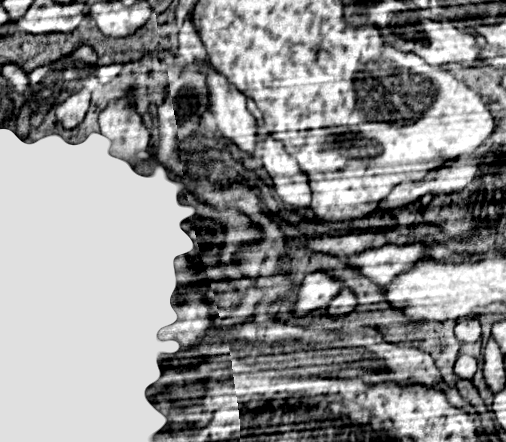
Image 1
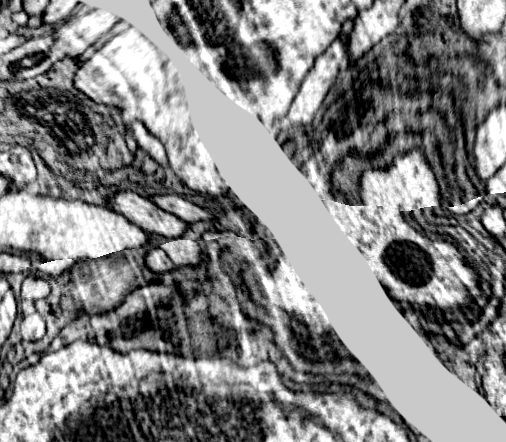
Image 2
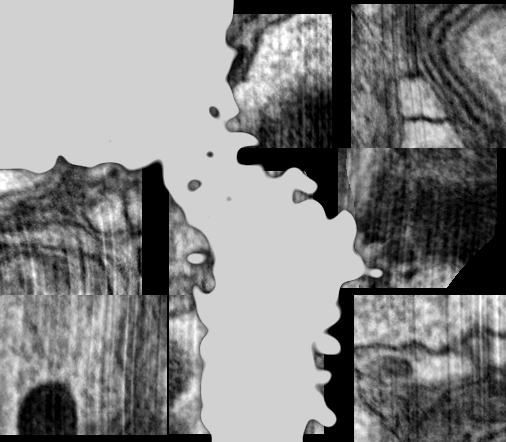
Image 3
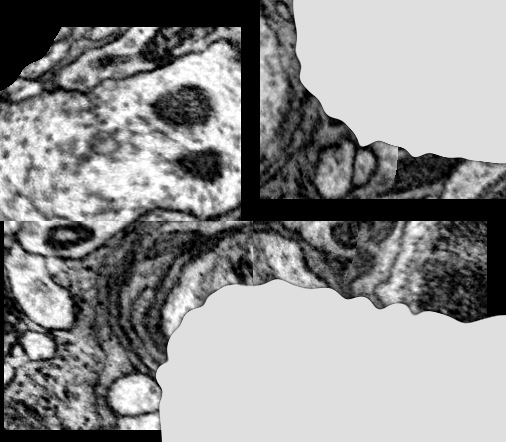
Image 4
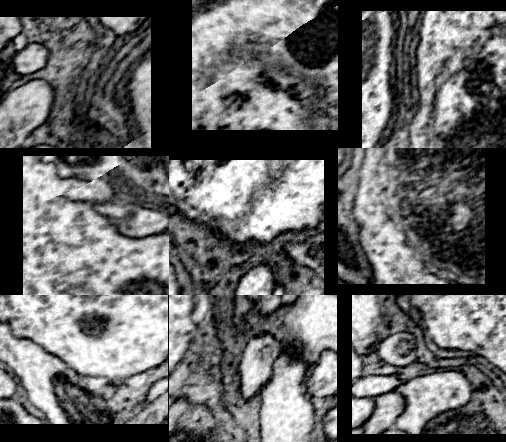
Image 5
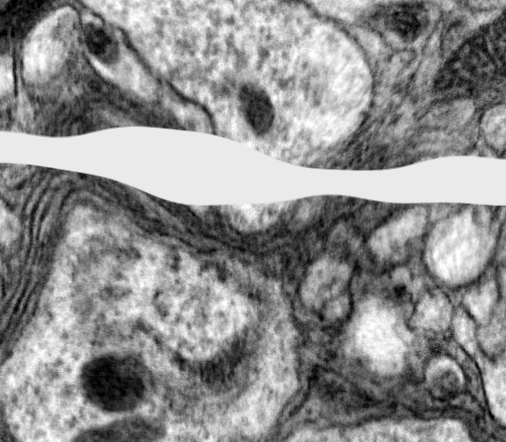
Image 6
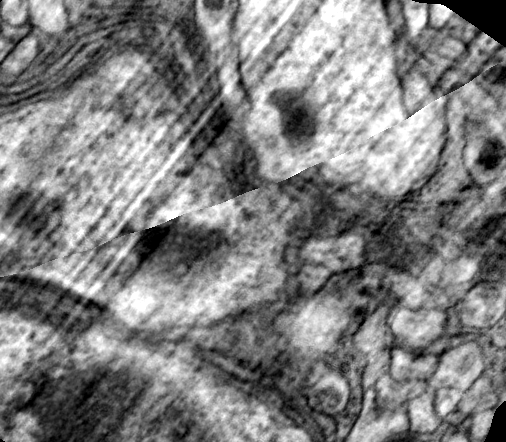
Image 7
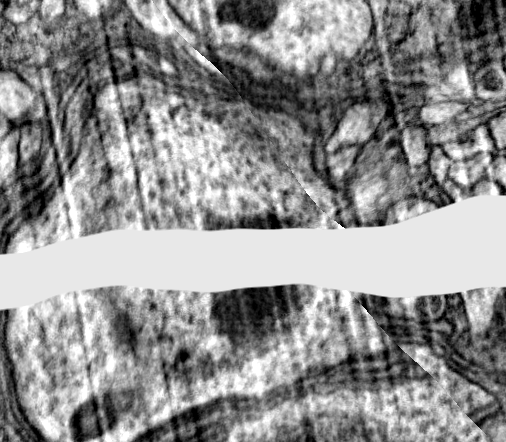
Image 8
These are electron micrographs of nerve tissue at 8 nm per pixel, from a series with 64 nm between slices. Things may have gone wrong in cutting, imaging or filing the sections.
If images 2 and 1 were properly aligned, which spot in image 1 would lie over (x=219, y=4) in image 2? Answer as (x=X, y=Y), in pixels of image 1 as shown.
(x=373, y=80)

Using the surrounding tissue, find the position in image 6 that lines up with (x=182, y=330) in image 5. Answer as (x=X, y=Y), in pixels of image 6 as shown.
(x=321, y=160)

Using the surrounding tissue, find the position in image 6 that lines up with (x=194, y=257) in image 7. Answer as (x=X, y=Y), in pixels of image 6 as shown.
(x=251, y=358)

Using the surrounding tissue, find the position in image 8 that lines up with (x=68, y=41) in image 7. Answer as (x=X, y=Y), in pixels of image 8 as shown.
(x=58, y=115)

